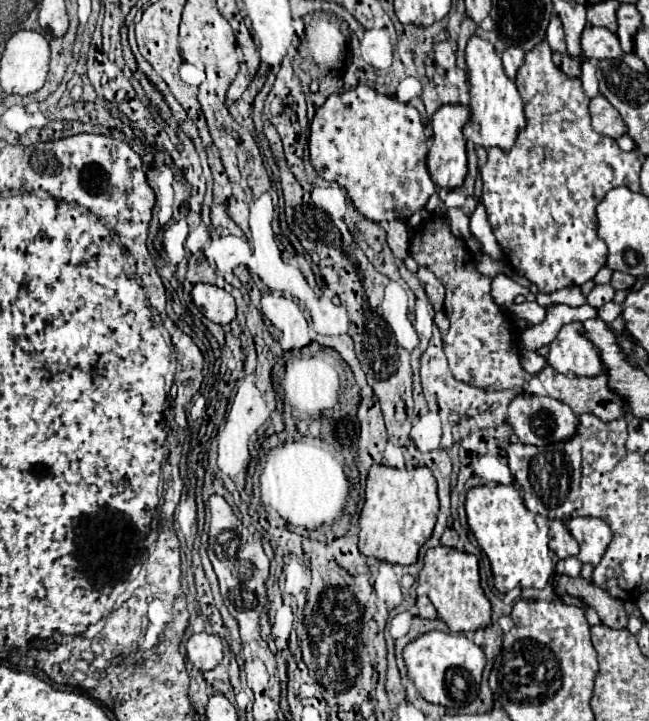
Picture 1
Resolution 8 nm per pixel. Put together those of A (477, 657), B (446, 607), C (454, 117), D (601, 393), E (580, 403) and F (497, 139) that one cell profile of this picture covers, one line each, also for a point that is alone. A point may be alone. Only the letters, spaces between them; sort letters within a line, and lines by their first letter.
A
B
C
D E
F

